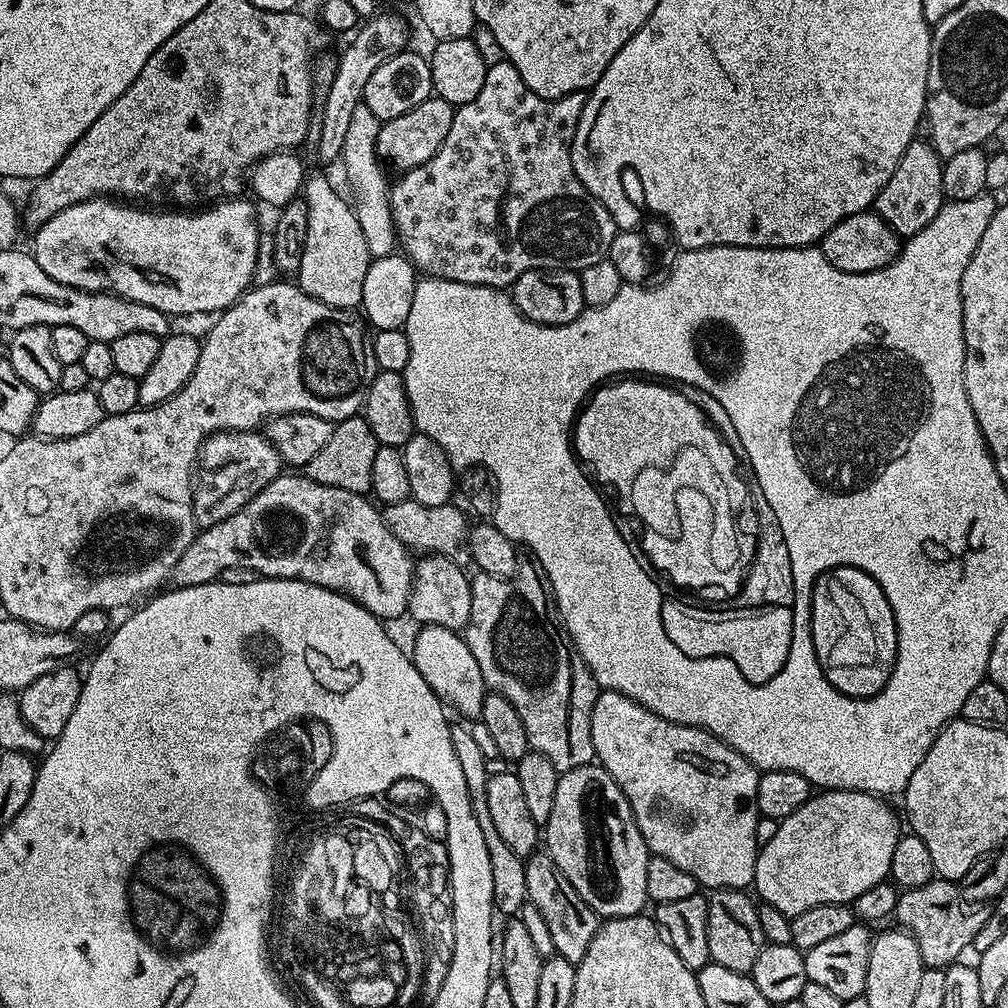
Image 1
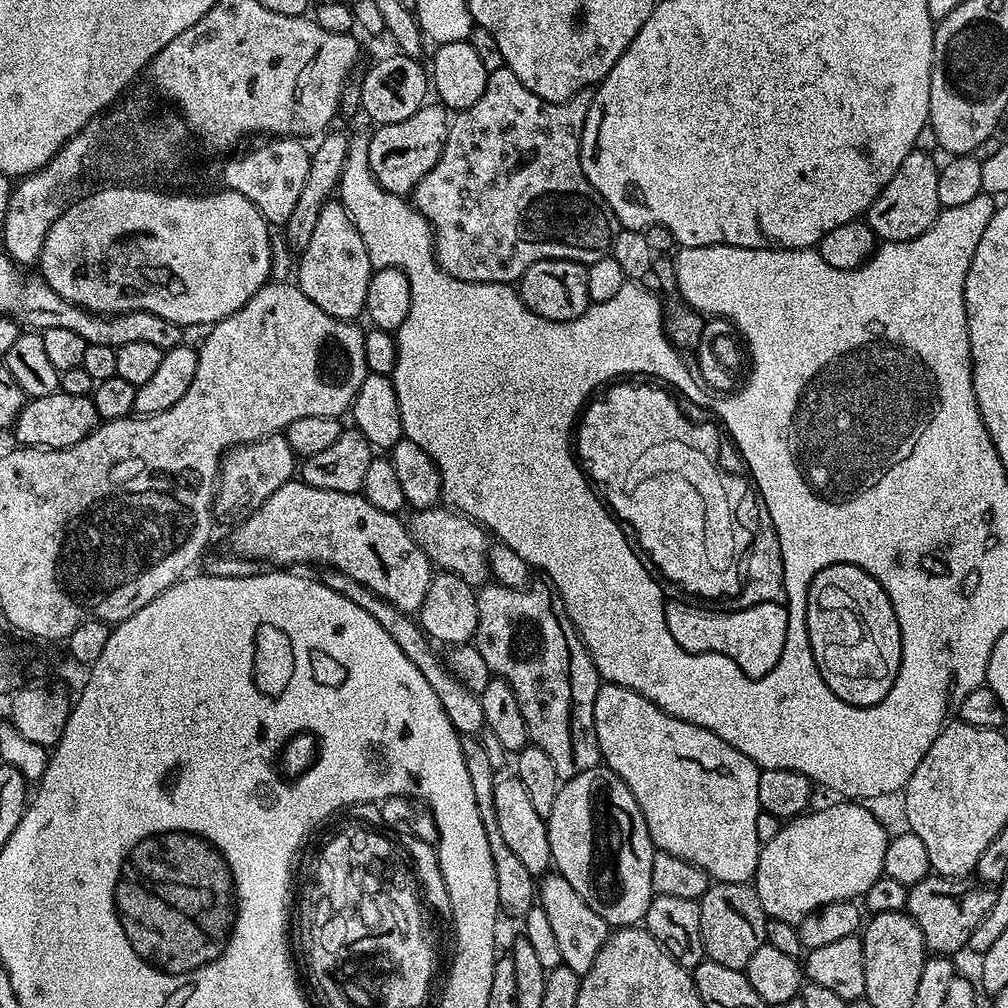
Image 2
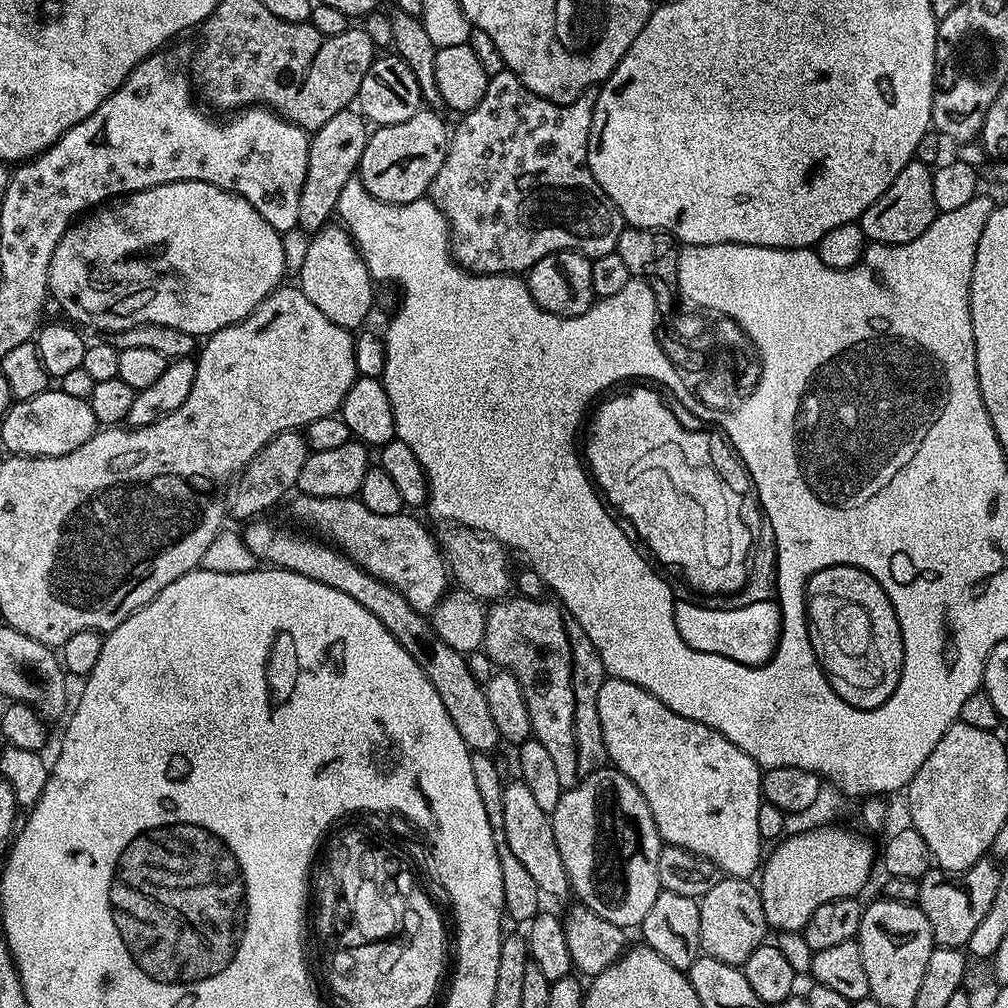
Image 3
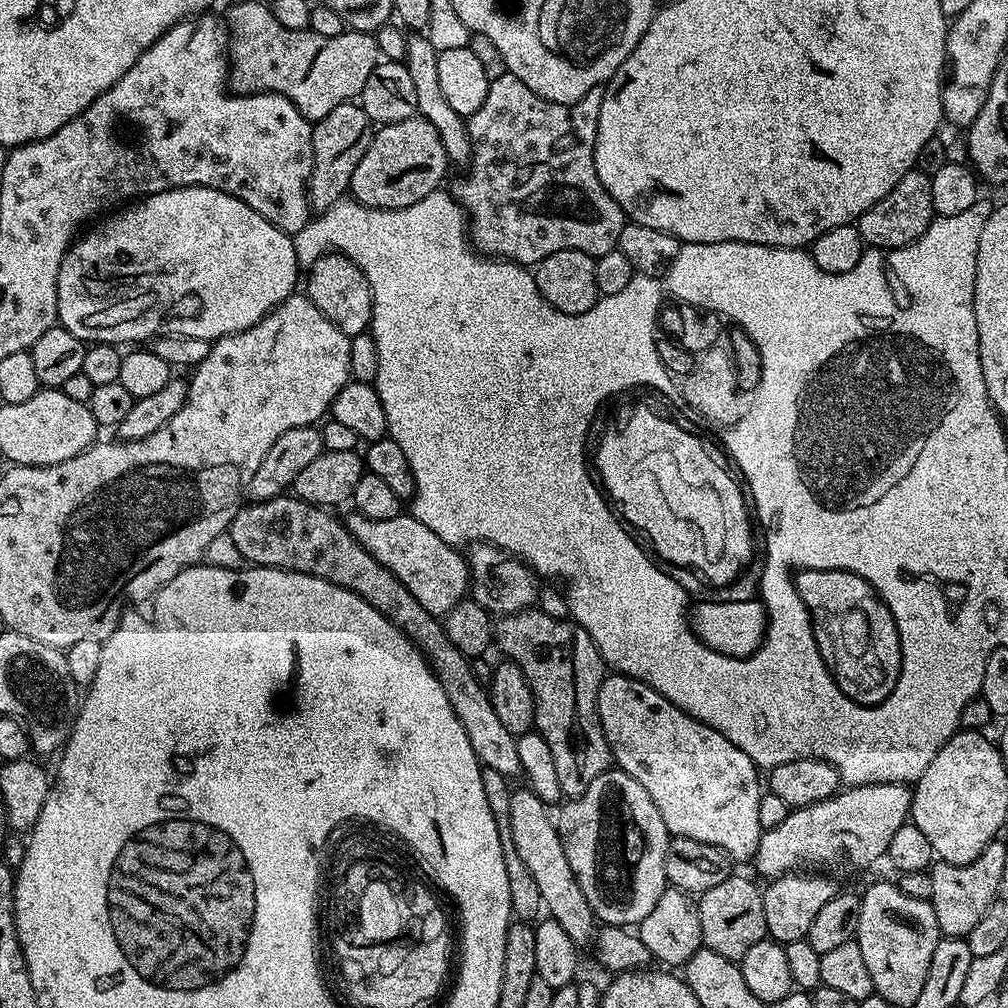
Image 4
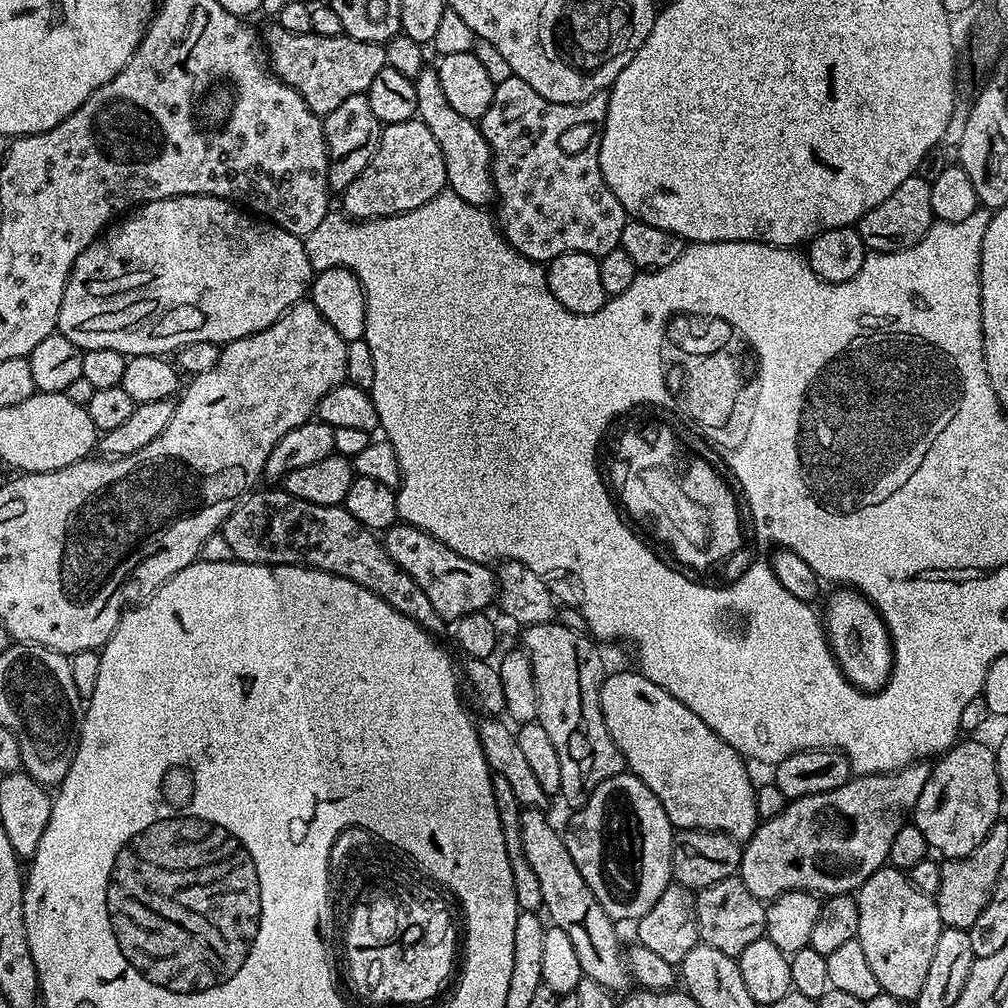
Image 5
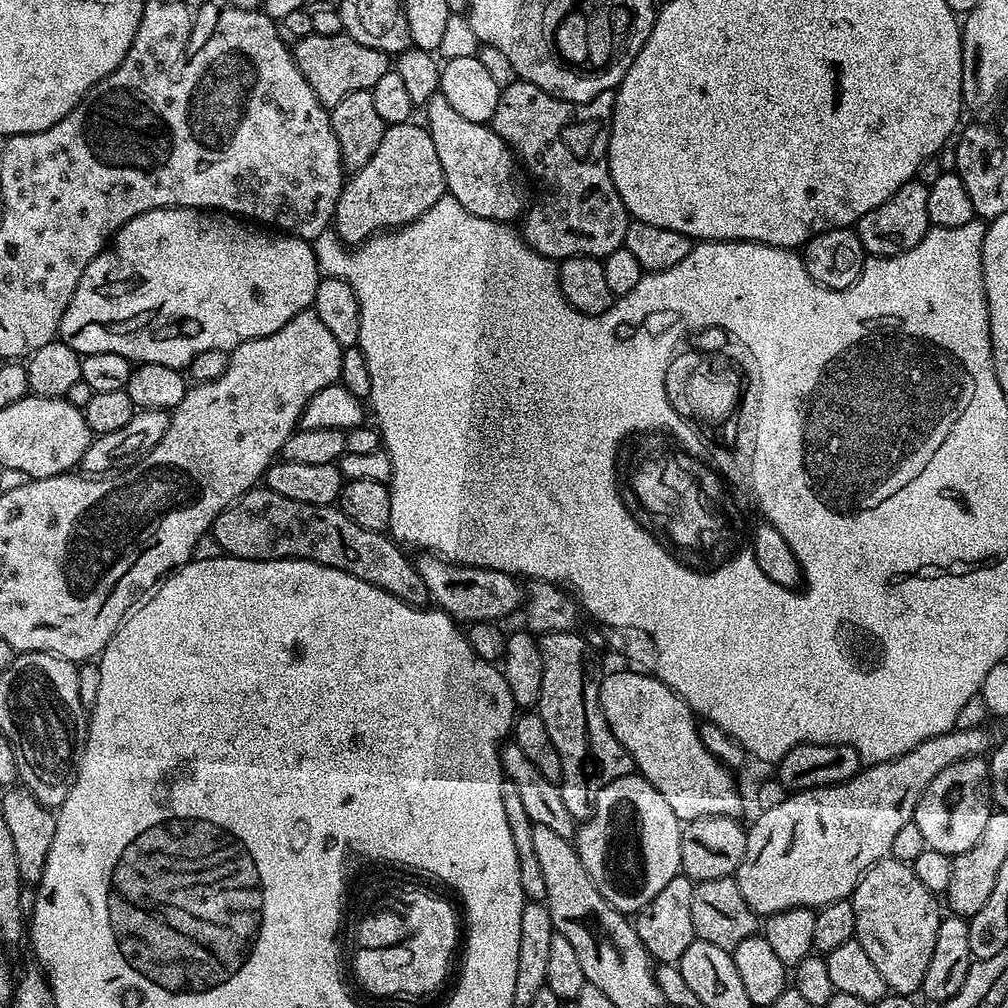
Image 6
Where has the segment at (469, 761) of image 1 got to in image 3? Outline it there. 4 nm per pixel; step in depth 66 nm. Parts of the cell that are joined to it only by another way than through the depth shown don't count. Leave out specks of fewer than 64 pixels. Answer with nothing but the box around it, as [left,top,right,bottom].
[473,752,542,926]

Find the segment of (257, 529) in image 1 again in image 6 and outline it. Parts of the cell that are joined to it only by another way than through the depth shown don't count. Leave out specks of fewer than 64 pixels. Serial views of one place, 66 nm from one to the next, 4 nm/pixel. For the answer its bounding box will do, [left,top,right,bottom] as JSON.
[415,554,522,626]

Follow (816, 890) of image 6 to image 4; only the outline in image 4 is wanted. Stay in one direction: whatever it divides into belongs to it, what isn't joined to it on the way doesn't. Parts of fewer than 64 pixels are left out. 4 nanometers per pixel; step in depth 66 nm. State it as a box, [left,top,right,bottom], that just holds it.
[754,784,912,878]

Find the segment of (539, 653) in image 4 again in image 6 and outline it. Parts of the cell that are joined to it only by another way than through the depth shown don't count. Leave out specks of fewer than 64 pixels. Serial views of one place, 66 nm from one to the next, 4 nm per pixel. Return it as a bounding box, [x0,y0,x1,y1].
[538,631,598,822]

